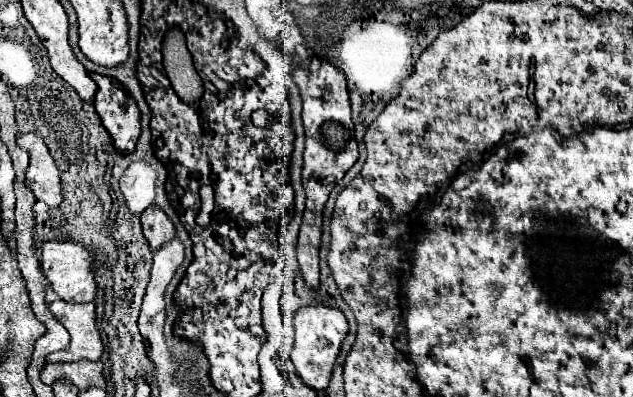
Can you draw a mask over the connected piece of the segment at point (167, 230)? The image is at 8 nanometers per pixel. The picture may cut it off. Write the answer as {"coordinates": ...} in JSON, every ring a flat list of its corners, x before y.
{"coordinates":[[151,206,151,208,147,208,147,212,141,214,141,226,143,226,143,234,149,240,149,246,153,250,161,248,163,242,167,242,175,236,173,222,167,218,167,214,159,206]]}

